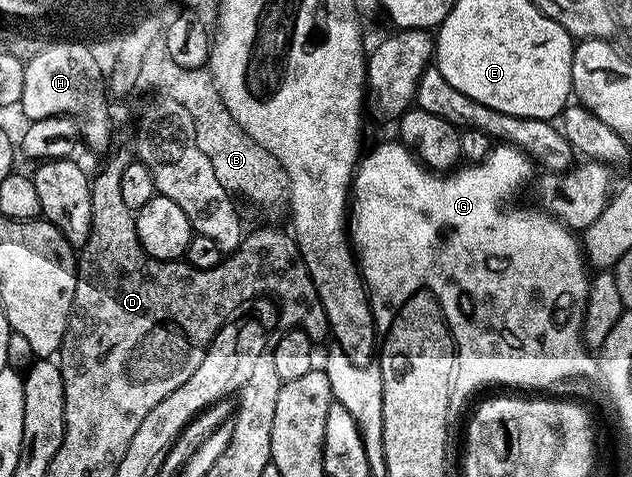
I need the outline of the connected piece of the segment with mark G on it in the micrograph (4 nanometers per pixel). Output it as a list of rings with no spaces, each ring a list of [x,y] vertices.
[[[401,141],[382,142],[375,150],[367,149],[361,155],[358,168],[354,172],[354,181],[350,187],[348,199],[348,241],[356,255],[356,261],[362,271],[362,280],[366,284],[366,293],[370,300],[372,316],[386,314],[390,318],[391,312],[399,310],[404,300],[412,297],[410,286],[419,290],[428,290],[438,296],[438,303],[444,314],[450,314],[450,321],[454,322],[452,330],[458,330],[456,342],[462,338],[462,347],[466,354],[477,350],[506,350],[506,358],[494,358],[494,354],[482,354],[482,362],[474,362],[474,366],[486,366],[486,374],[474,374],[478,382],[484,382],[488,387],[495,386],[527,386],[530,392],[542,392],[545,386],[554,386],[557,382],[566,382],[569,378],[586,378],[598,374],[597,357],[588,349],[582,340],[582,321],[586,311],[586,297],[590,295],[591,275],[586,274],[588,263],[582,249],[579,235],[569,230],[562,222],[557,222],[550,213],[541,209],[510,210],[510,201],[514,194],[518,194],[526,186],[530,177],[535,177],[535,163],[523,150],[509,144],[491,145],[490,151],[473,164],[462,164],[457,168],[442,173],[431,170],[429,166],[422,165],[414,156],[414,152]]]

